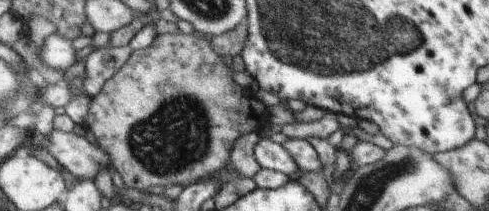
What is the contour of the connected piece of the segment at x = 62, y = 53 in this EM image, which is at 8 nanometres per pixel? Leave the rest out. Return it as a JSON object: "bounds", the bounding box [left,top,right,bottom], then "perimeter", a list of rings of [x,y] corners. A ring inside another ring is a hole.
{"bounds":[39,31,76,71],"perimeter":[[[61,31],[47,35],[42,50],[39,50],[41,61],[51,67],[66,71],[73,63],[76,50],[71,46],[73,39],[65,37]]]}

